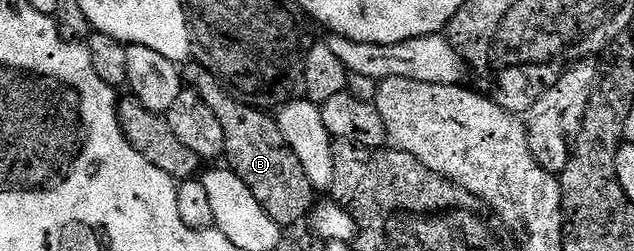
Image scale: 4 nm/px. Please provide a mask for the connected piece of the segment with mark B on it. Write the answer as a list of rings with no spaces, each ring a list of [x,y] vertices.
[[[192,64],[187,69],[183,71],[183,81],[191,89],[196,90],[198,96],[202,96],[202,100],[206,100],[206,104],[210,104],[210,108],[218,116],[218,120],[222,120],[222,132],[226,132],[226,144],[232,148],[226,154],[227,169],[234,171],[238,180],[242,180],[242,184],[246,184],[246,188],[250,188],[250,192],[254,192],[254,200],[258,200],[258,204],[262,204],[262,212],[266,212],[266,216],[270,216],[270,220],[274,220],[274,224],[278,224],[281,228],[288,228],[288,226],[298,225],[303,218],[305,221],[318,201],[318,191],[310,184],[310,176],[306,176],[306,168],[302,168],[302,164],[298,164],[298,156],[294,156],[290,144],[286,144],[286,136],[282,136],[279,121],[273,115],[271,118],[270,115],[264,114],[268,112],[263,109],[249,106],[247,101],[241,100],[233,94],[220,78],[214,76],[214,72],[210,72],[206,67]]]

